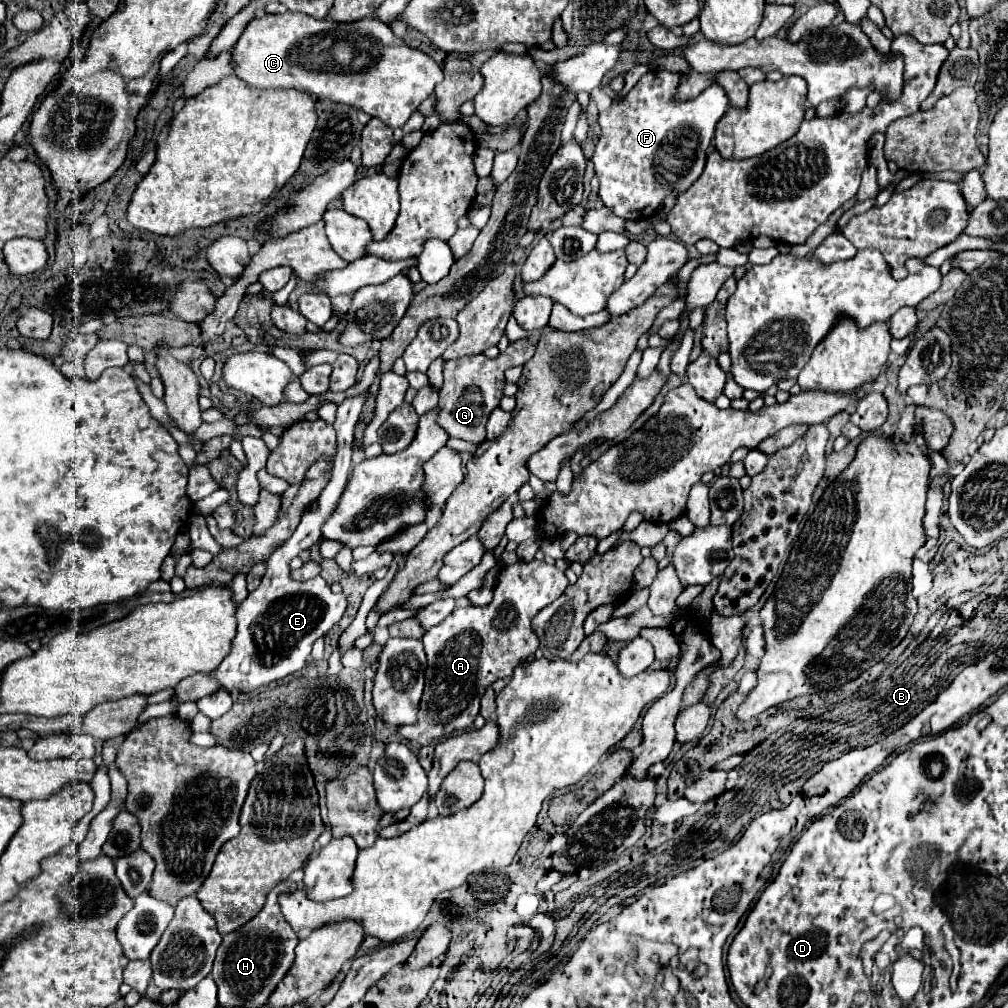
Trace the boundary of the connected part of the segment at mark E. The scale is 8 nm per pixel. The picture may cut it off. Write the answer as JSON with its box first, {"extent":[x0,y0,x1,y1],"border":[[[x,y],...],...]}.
{"extent":[214,391,370,691],"border":[[[364,391],[356,397],[346,397],[336,411],[336,421],[334,421],[334,429],[338,435],[338,453],[334,459],[334,473],[330,477],[330,481],[326,483],[326,489],[322,489],[320,497],[318,497],[318,507],[314,513],[304,513],[300,519],[300,525],[296,527],[294,535],[286,541],[284,547],[276,549],[268,561],[266,561],[266,575],[262,577],[262,583],[256,591],[252,591],[246,601],[242,601],[238,605],[236,611],[236,619],[238,619],[238,633],[232,641],[232,649],[228,653],[228,657],[218,665],[218,669],[214,671],[214,677],[218,679],[218,683],[228,689],[228,691],[252,691],[260,685],[268,685],[272,681],[278,681],[290,673],[300,671],[312,651],[312,643],[320,637],[326,635],[344,615],[348,601],[346,595],[340,593],[332,593],[328,583],[320,577],[318,581],[318,597],[312,597],[312,583],[300,583],[300,581],[292,581],[290,577],[290,567],[288,563],[306,547],[312,547],[318,539],[320,539],[320,529],[322,525],[332,517],[342,489],[346,487],[348,481],[348,473],[352,467],[352,453],[354,453],[354,425],[362,413],[362,401],[366,401],[366,397],[370,397],[370,391]]]}

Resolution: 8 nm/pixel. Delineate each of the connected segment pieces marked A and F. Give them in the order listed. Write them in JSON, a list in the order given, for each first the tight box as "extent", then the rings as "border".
[{"extent":[400,561,566,745],"border":[[[518,561],[502,567],[490,605],[456,609],[440,625],[428,629],[422,637],[428,667],[418,723],[400,727],[402,737],[430,745],[472,727],[474,717],[480,713],[480,699],[486,687],[500,677],[512,675],[518,661],[538,649],[540,641],[532,629],[532,619],[560,597],[566,587],[566,575],[554,565],[546,561]]]},{"extent":[594,71,728,219],"border":[[[648,71],[640,81],[628,91],[622,103],[612,105],[600,113],[600,139],[594,149],[594,171],[600,181],[602,203],[622,219],[646,219],[660,211],[666,197],[678,197],[702,175],[706,165],[706,149],[714,137],[716,123],[728,109],[728,97],[720,85],[708,87],[696,99],[674,103],[672,95],[678,85],[678,73],[670,71]]]}]

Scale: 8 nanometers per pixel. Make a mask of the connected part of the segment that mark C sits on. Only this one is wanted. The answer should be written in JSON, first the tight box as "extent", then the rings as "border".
{"extent":[232,13,444,129],"border":[[[268,13],[260,19],[252,19],[238,43],[232,49],[234,73],[252,89],[300,89],[310,95],[330,99],[334,103],[356,107],[370,117],[382,119],[384,125],[396,129],[402,127],[418,105],[434,93],[434,87],[444,79],[442,67],[424,51],[408,47],[394,31],[378,19],[360,19],[352,23],[336,23],[330,19],[316,21],[306,13]]]}

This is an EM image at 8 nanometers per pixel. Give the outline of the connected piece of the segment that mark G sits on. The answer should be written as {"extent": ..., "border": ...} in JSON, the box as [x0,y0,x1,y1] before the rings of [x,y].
{"extent":[438,339,534,443],"border":[[[518,339],[508,345],[504,353],[496,359],[488,359],[486,355],[470,355],[462,359],[452,359],[444,363],[444,387],[440,391],[440,417],[438,423],[450,437],[458,437],[470,443],[484,441],[486,421],[490,413],[500,405],[502,389],[506,385],[504,371],[508,367],[518,367],[530,361],[534,355],[534,345],[528,339]]]}

